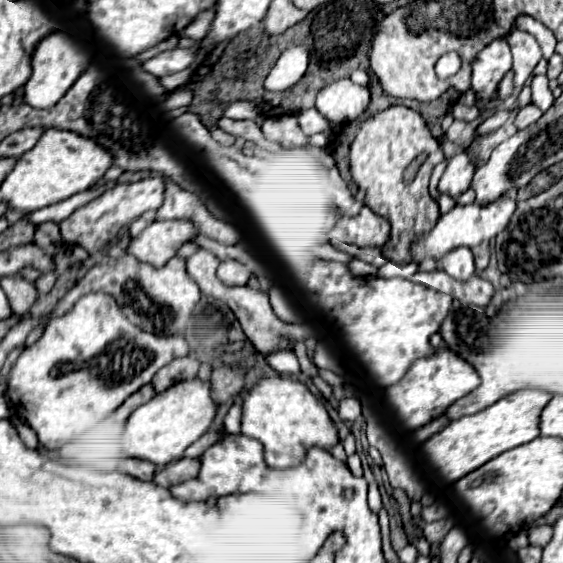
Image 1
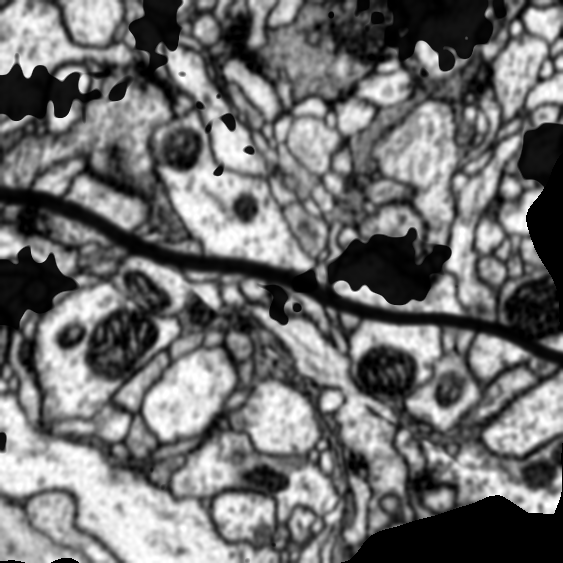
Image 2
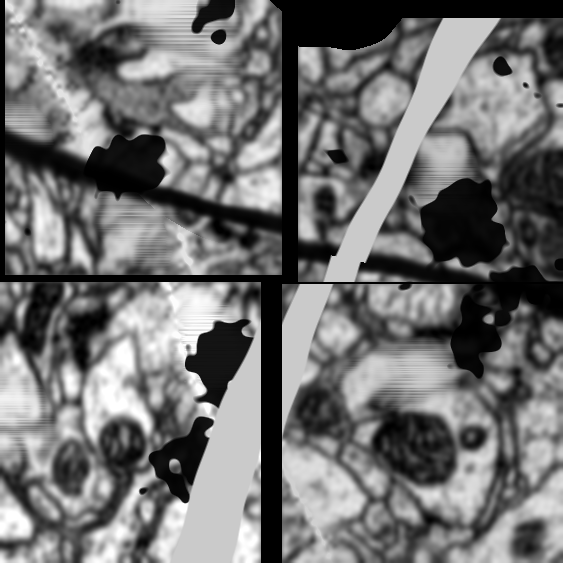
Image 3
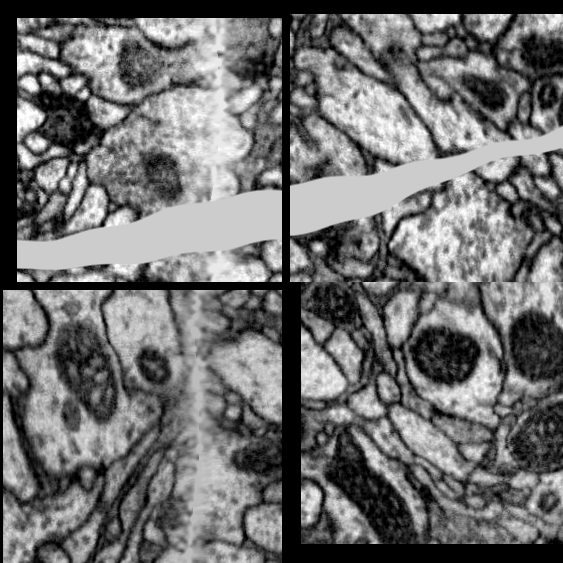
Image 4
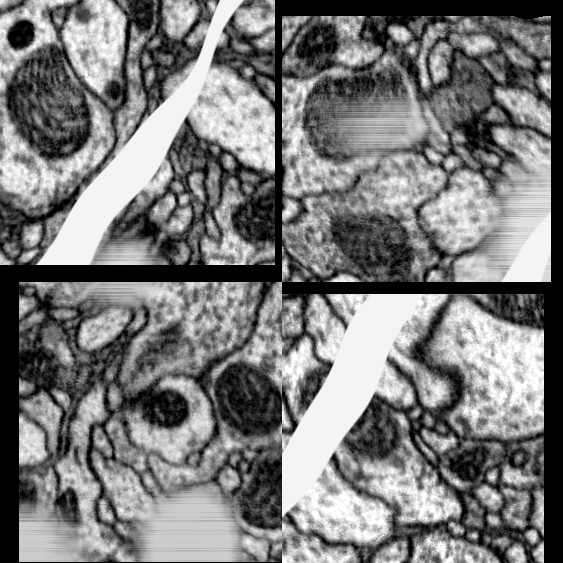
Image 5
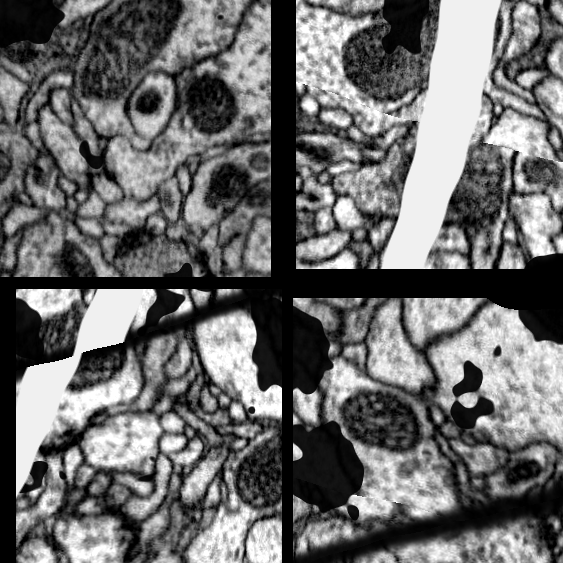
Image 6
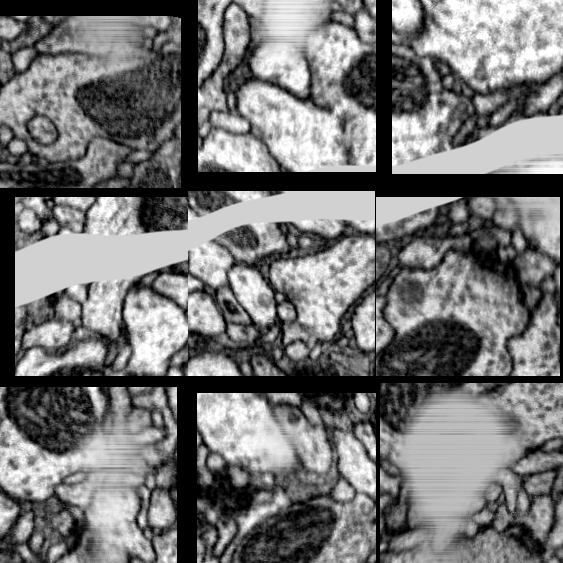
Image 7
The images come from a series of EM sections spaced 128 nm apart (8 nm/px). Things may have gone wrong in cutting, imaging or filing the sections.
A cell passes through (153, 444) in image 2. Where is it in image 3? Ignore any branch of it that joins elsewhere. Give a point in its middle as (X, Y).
(377, 519)

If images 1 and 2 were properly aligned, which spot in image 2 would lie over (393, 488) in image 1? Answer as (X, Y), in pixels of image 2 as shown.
(362, 480)

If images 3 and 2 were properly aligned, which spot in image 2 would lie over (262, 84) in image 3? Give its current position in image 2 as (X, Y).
(212, 48)

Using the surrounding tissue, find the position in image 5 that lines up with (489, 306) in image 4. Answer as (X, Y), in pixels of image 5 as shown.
(201, 365)

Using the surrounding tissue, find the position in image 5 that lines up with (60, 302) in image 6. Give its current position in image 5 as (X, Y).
(28, 36)

